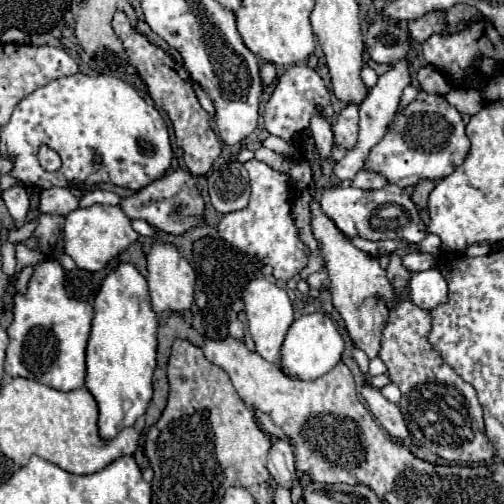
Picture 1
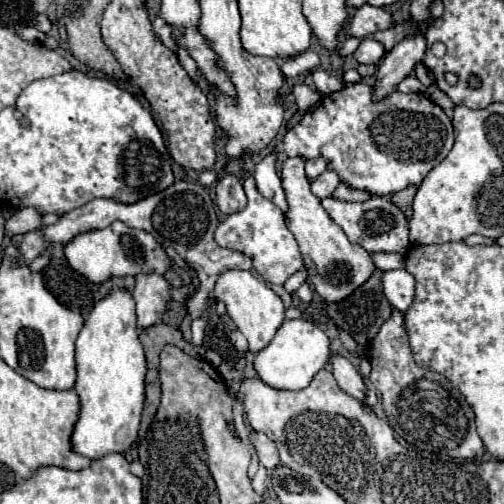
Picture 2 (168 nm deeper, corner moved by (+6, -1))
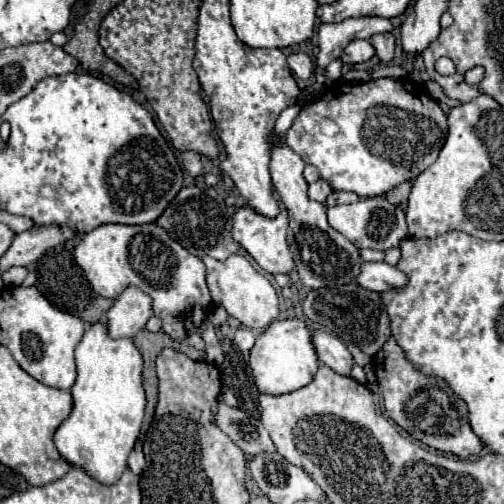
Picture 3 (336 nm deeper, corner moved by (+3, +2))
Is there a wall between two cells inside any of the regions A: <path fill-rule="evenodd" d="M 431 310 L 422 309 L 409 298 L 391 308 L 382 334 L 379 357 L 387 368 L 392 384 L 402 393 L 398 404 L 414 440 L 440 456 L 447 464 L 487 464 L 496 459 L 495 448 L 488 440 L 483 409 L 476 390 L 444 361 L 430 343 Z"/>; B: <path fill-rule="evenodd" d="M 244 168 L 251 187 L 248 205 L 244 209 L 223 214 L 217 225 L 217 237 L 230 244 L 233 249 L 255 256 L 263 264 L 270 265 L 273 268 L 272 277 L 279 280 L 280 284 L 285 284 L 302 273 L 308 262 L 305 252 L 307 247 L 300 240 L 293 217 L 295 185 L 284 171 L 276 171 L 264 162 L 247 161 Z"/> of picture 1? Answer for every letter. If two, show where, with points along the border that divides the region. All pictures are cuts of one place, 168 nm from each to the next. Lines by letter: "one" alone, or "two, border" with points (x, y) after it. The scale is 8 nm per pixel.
A: one
B: one

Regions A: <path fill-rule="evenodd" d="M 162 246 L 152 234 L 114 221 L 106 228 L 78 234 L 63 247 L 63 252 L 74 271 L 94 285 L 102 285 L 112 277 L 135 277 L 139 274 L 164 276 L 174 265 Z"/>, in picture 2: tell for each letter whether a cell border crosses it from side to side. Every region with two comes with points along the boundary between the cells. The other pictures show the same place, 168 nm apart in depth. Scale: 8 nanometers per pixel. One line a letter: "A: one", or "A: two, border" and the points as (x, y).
A: one

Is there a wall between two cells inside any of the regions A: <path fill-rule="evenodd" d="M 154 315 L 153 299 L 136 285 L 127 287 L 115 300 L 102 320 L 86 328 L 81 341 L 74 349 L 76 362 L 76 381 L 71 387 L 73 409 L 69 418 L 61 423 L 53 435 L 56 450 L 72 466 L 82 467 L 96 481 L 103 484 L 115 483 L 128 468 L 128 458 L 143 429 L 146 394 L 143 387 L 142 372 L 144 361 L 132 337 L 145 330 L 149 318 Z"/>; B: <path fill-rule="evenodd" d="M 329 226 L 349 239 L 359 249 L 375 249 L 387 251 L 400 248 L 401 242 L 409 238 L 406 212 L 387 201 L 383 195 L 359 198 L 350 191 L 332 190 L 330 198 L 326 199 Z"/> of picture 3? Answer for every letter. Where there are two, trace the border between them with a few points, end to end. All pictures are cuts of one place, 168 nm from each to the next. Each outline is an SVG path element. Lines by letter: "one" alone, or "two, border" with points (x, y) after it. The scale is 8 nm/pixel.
A: two, border (103, 318), (107, 324), (107, 332), (112, 338), (121, 336), (129, 336), (131, 338)
B: two, border (360, 198), (354, 202), (327, 205)

